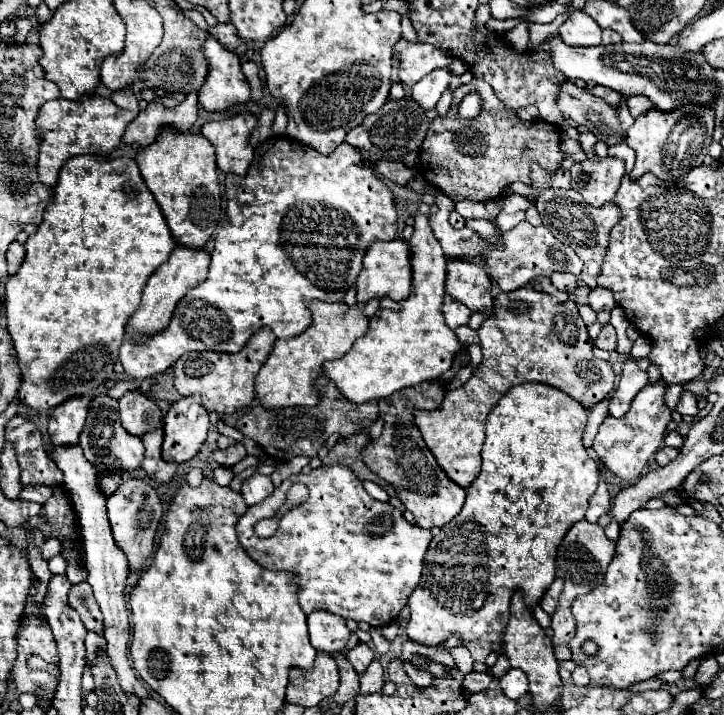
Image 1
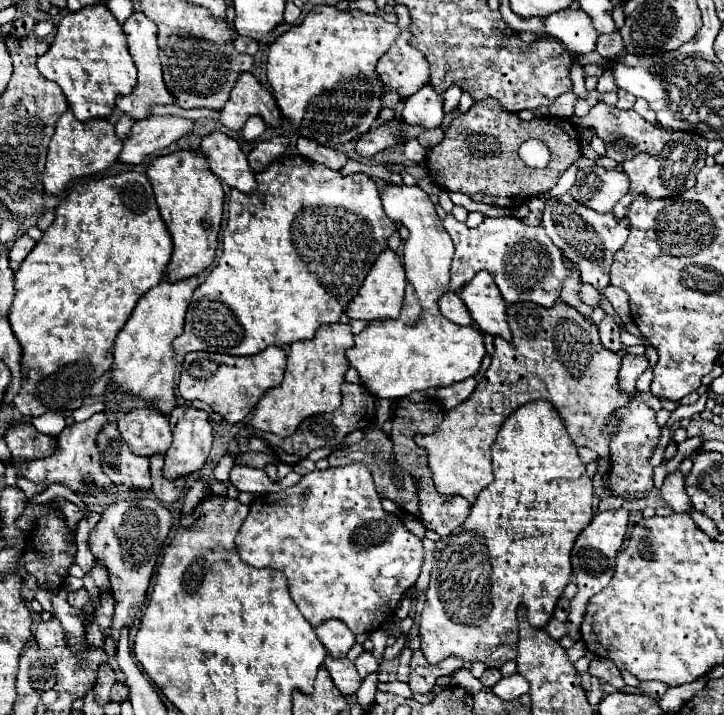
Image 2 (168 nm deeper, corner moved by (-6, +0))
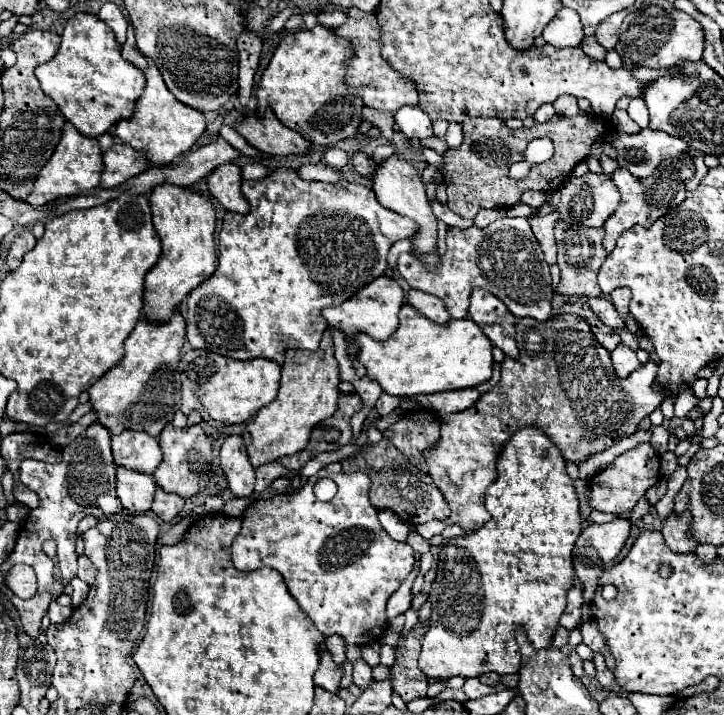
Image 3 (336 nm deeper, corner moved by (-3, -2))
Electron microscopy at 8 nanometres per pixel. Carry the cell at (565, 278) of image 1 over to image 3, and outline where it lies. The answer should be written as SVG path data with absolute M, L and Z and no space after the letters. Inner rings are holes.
M591 297L591 299L589 299L589 305L591 305L593 313L599 317L599 321L601 321L603 325L611 327L613 331L625 329L625 319L617 315L617 311L613 309L613 305L611 305L607 299L601 299L601 297L595 299L595 297Z

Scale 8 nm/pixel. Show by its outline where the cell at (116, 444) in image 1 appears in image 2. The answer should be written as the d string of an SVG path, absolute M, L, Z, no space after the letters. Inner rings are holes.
M116 419L102 427L96 445L102 455L102 471L118 489L150 489L150 457L142 457L130 451L130 447L120 437Z

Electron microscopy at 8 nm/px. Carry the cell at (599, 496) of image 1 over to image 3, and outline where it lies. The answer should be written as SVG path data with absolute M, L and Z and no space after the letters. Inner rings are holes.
M559 315L545 323L517 321L515 339L519 343L519 359L513 361L511 357L505 357L501 365L501 381L489 393L481 395L481 401L477 401L473 409L443 417L439 443L425 451L429 475L451 507L451 517L447 523L461 525L465 533L473 533L491 519L483 501L485 489L497 479L497 457L505 447L505 441L509 441L511 435L521 427L539 427L559 447L565 461L581 463L591 455L609 449L619 439L633 435L641 419L659 409L667 395L673 397L669 389L655 389L657 365L653 361L639 367L627 379L617 377L609 351L597 343L589 325L581 321L581 317Z

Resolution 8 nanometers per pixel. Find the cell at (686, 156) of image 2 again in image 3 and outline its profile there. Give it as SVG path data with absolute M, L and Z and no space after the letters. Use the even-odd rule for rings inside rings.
M665 161L665 165L661 165L661 169L657 169L657 173L653 173L653 177L649 177L645 181L637 181L627 169L617 169L611 175L611 179L613 179L617 191L621 193L621 203L619 203L617 211L603 225L603 229L605 229L605 239L603 239L605 251L611 253L615 249L615 241L623 231L627 231L635 225L649 227L659 217L667 215L669 209L681 205L685 199L685 181L691 179L693 175L695 175L693 161Z

